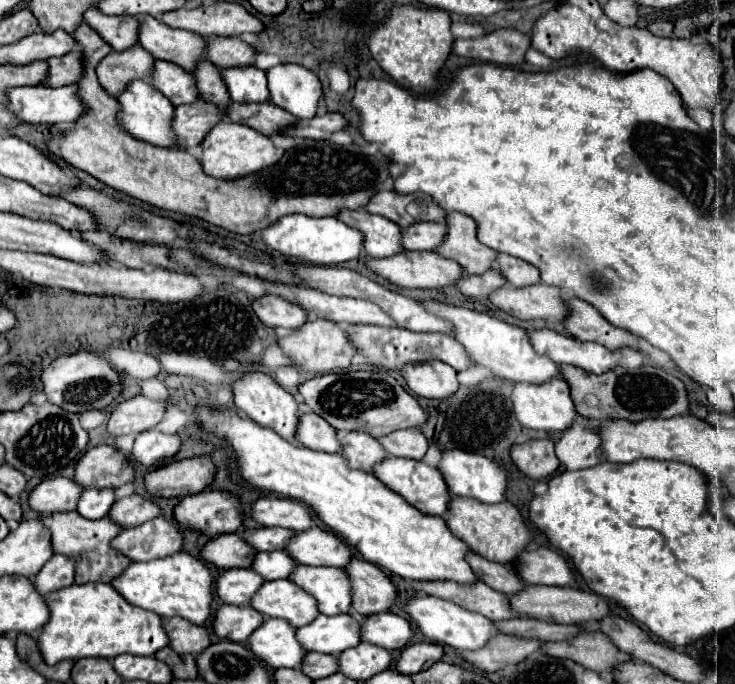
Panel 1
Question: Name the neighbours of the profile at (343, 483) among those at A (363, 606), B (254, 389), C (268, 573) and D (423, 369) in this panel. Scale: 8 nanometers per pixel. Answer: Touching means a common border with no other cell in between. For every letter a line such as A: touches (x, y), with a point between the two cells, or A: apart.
A: touches (369, 561)
B: touches (267, 427)
C: apart
D: apart

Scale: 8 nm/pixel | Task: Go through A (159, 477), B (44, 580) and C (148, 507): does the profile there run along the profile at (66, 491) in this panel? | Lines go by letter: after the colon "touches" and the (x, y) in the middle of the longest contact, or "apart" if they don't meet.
A: apart
B: apart
C: apart

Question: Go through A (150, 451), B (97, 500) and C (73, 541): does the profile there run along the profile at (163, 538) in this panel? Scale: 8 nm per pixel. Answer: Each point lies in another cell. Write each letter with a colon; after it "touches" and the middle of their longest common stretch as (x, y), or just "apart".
A: apart
B: apart
C: touches (118, 549)

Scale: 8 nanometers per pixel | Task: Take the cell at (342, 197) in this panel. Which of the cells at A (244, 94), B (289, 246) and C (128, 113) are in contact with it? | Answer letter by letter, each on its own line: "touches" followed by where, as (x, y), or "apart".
A: apart
B: touches (297, 213)
C: touches (132, 135)

